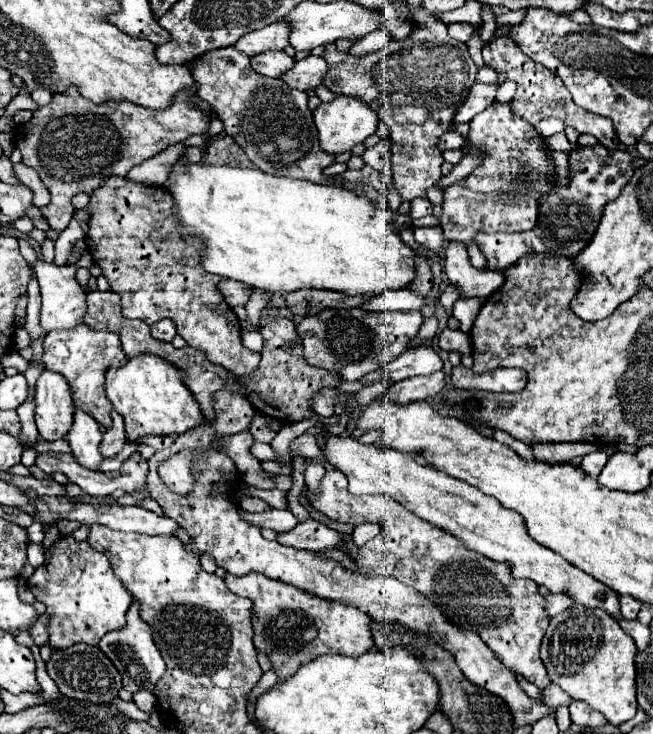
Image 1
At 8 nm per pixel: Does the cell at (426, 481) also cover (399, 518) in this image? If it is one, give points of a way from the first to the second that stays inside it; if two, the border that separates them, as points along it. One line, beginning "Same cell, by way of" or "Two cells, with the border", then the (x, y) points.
Two cells, with the border (383, 494), (391, 496), (402, 504), (404, 508), (407, 508), (407, 511), (413, 512), (416, 516), (430, 524)

